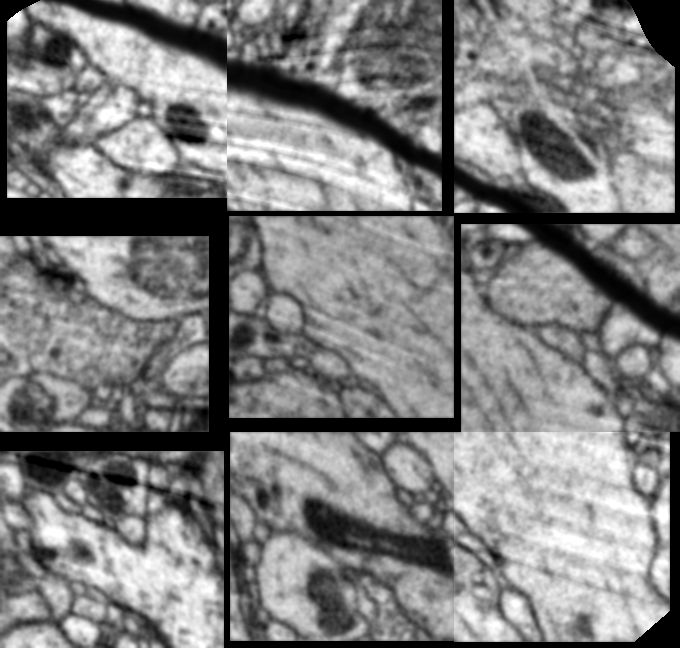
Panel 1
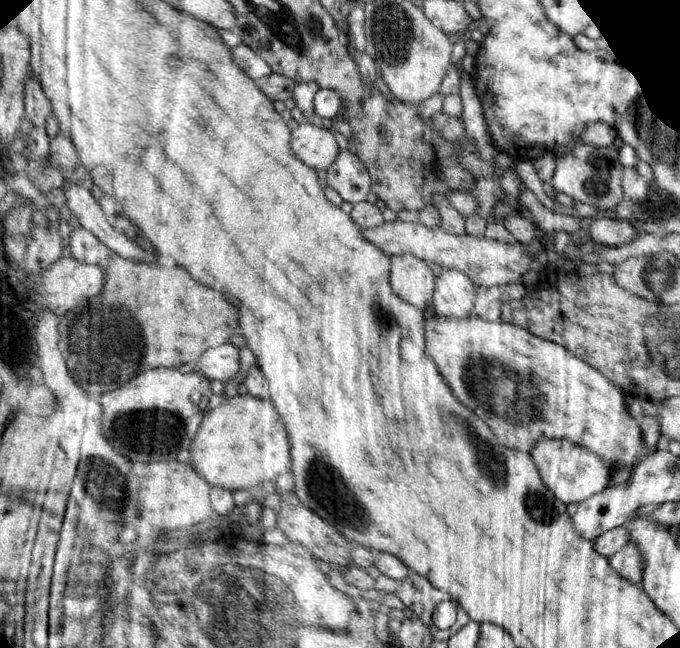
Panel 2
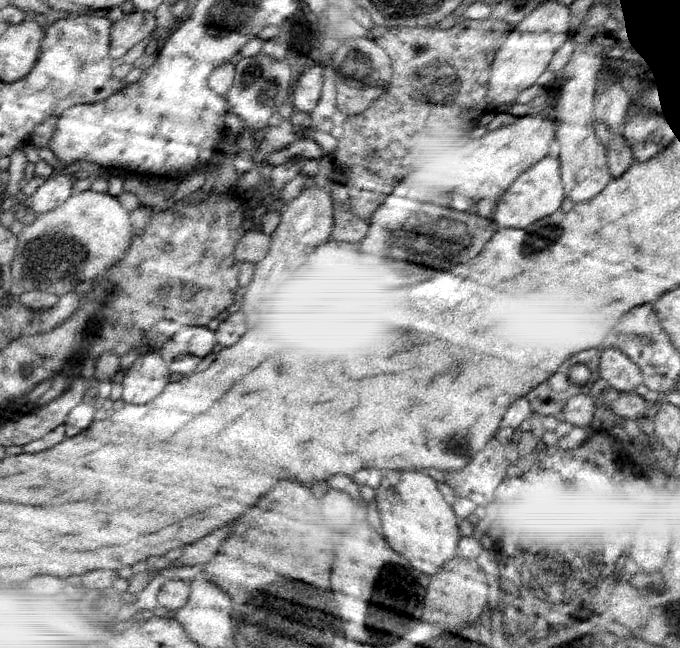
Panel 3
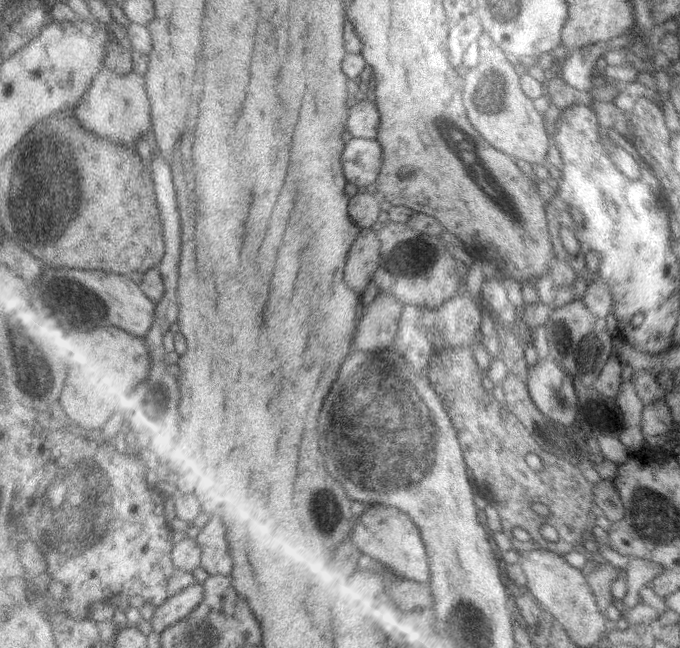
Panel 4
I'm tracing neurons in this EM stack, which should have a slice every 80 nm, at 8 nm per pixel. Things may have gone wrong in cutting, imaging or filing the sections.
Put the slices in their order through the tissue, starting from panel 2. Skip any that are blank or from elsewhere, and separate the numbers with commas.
2, 3, 1, 4

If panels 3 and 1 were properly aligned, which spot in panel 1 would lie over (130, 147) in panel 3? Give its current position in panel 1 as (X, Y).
(211, 607)

